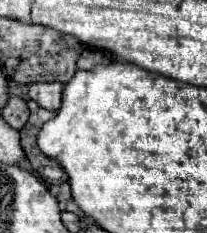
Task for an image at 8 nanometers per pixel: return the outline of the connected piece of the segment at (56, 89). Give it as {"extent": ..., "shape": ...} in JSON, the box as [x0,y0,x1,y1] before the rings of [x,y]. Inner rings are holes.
{"extent":[28,82,62,110],"shape":[[[40,82],[40,84],[32,84],[28,90],[30,100],[38,102],[42,108],[46,110],[56,110],[60,108],[60,96],[62,96],[62,84],[60,82]]]}

